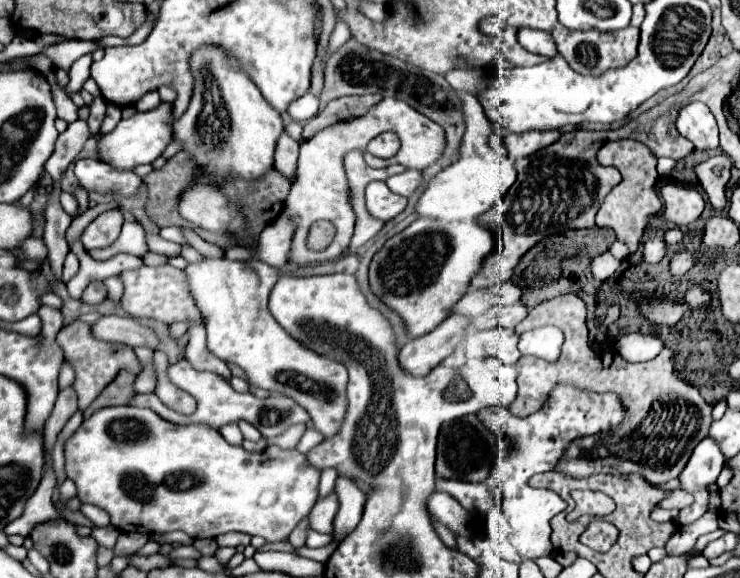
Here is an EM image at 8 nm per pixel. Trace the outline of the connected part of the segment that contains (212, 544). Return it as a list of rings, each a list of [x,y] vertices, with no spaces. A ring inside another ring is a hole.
[[[207,538],[207,540],[195,540],[193,546],[203,554],[203,556],[213,556],[215,550],[217,550],[217,542],[213,538]]]

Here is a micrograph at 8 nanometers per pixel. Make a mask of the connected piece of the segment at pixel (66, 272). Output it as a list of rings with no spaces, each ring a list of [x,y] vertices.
[[[69,252],[63,268],[63,282],[69,282],[77,274],[77,270],[79,270],[79,258],[73,252]]]

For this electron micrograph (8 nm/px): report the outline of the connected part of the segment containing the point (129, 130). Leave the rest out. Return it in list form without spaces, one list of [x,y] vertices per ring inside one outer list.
[[[159,104],[155,110],[149,112],[137,112],[135,116],[121,120],[113,132],[99,138],[97,142],[99,160],[115,170],[133,170],[139,164],[151,164],[155,158],[161,156],[165,146],[173,140],[171,124],[173,124],[173,116],[169,104]]]

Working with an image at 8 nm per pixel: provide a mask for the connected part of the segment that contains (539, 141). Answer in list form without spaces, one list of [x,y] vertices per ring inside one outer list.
[[[557,130],[549,132],[525,132],[525,134],[503,134],[503,144],[509,152],[509,158],[525,158],[533,152],[553,144],[559,138]]]

